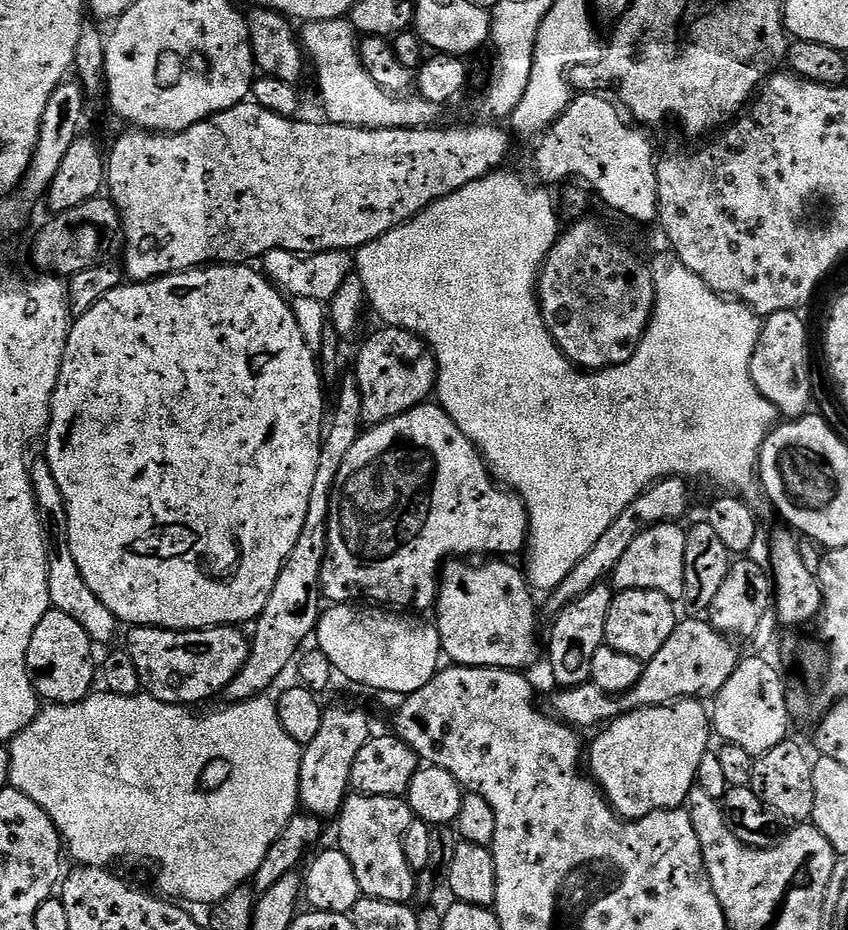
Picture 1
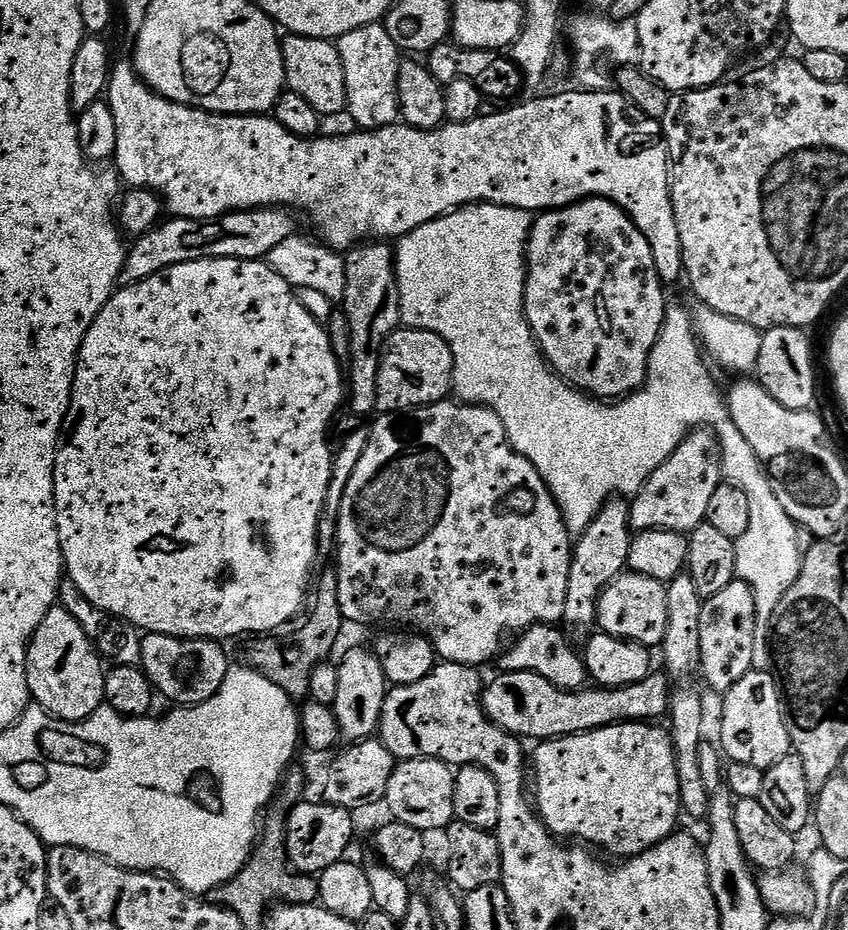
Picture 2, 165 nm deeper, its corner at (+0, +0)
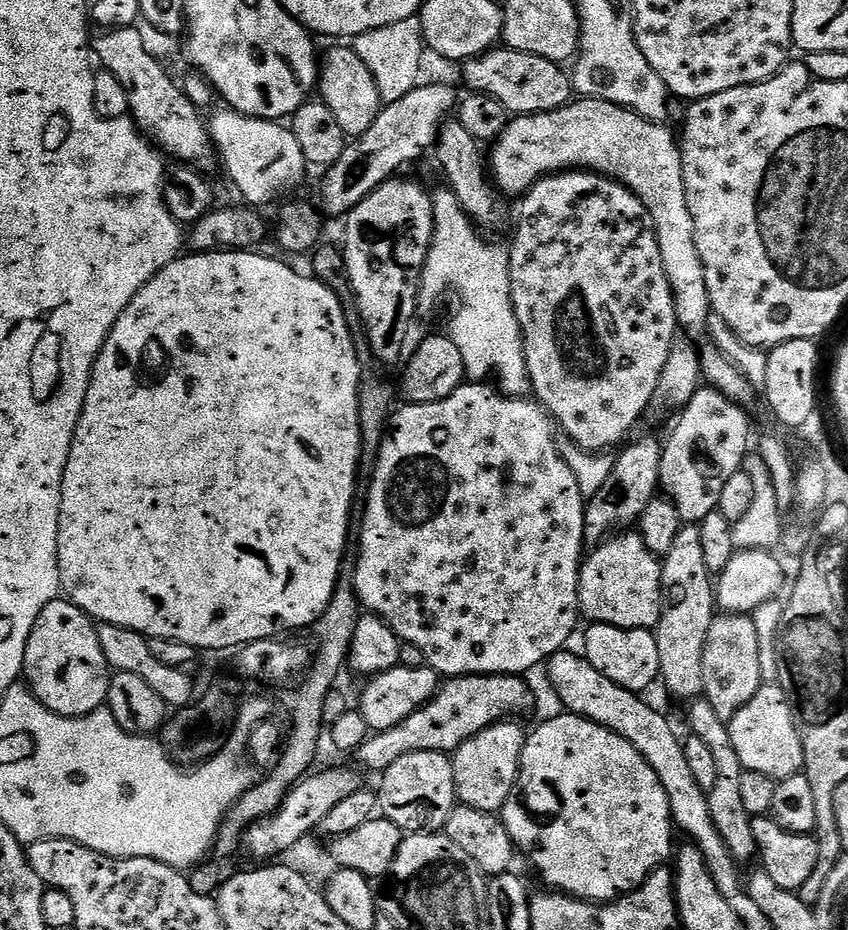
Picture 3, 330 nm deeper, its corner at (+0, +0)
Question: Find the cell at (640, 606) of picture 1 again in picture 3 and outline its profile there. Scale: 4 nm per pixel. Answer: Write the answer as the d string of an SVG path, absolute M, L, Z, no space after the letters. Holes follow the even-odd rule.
M636 530L621 531L595 545L580 565L579 611L583 619L619 628L655 629L664 605L660 566L661 561L642 542Z

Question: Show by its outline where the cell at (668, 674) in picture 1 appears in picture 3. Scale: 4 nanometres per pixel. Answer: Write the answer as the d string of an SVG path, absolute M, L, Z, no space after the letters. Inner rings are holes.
M523 675L454 676L445 679L437 687L435 696L417 706L410 718L398 722L398 726L390 730L369 735L364 745L355 751L355 763L361 769L369 768L375 774L383 774L391 764L406 754L451 754L462 746L462 742L474 738L474 734L486 730L492 724L511 721L519 712L524 712L531 706L532 692L524 680L527 679Z

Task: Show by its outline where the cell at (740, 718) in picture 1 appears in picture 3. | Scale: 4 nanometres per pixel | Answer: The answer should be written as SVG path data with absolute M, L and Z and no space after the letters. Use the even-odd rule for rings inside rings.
M761 683L754 698L750 698L750 702L746 702L727 725L734 754L738 754L738 762L745 772L766 774L777 782L801 775L804 767L802 742L788 699L779 683Z

